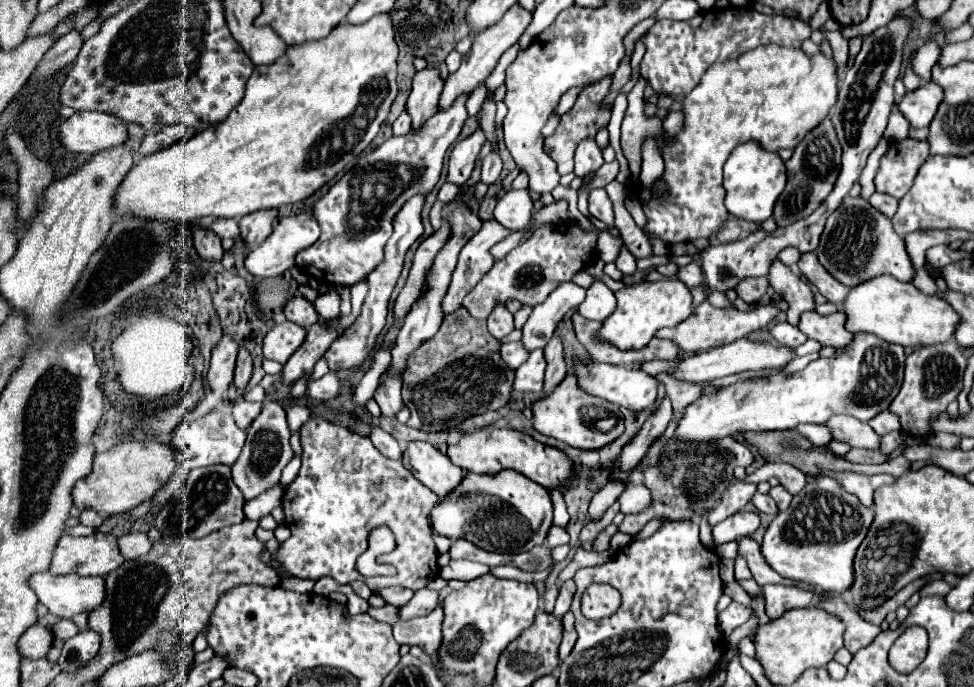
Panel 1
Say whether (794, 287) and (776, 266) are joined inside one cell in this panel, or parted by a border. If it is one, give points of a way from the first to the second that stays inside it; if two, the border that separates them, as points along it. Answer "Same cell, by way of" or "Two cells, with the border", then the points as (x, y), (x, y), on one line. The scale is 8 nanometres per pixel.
Same cell, by way of (784, 278)

